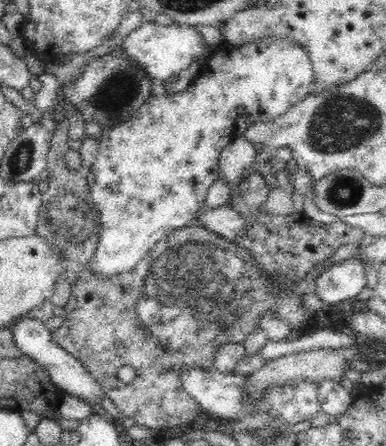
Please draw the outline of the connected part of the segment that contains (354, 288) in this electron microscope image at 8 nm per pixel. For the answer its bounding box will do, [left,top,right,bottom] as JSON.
[315,259,366,303]

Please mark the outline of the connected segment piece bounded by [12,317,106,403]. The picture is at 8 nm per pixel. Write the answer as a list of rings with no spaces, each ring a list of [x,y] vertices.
[[[22,317],[12,326],[15,345],[22,351],[22,354],[35,360],[43,366],[51,376],[51,381],[58,387],[58,391],[68,395],[74,395],[84,402],[93,400],[100,402],[105,396],[103,388],[96,382],[90,371],[72,353],[68,353],[62,345],[54,342],[52,334],[44,325],[44,321]]]

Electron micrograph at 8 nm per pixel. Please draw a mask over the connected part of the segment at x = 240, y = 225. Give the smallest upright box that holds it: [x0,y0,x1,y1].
[197,205,249,241]

